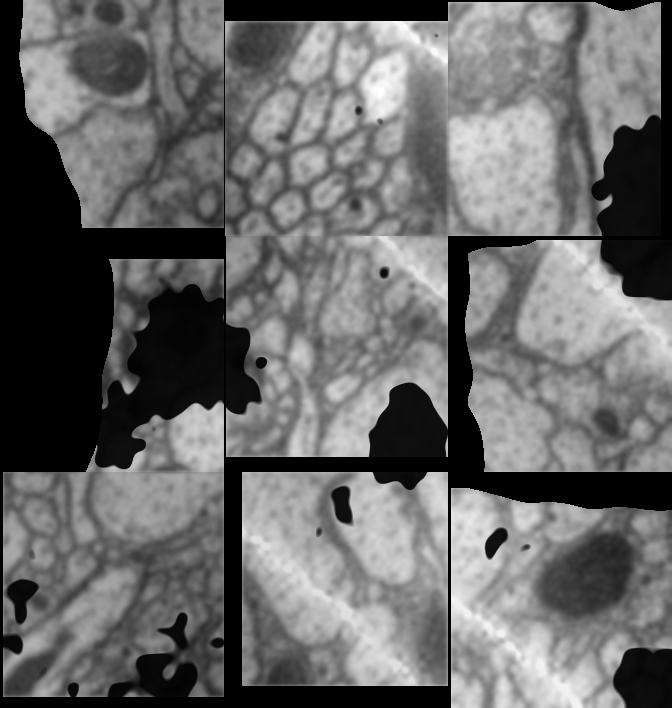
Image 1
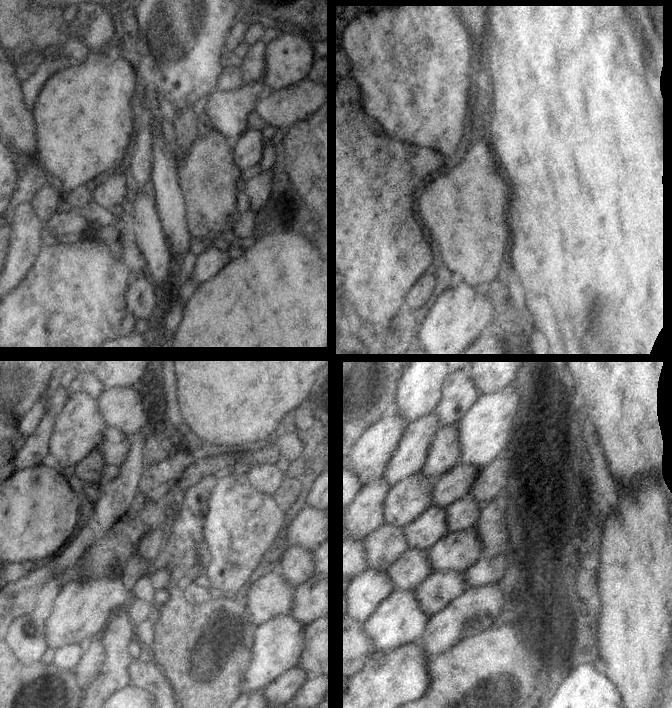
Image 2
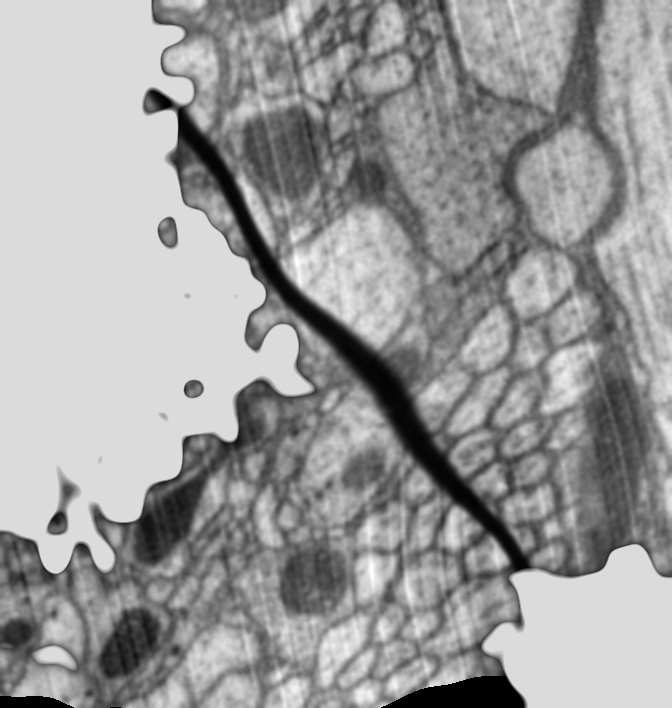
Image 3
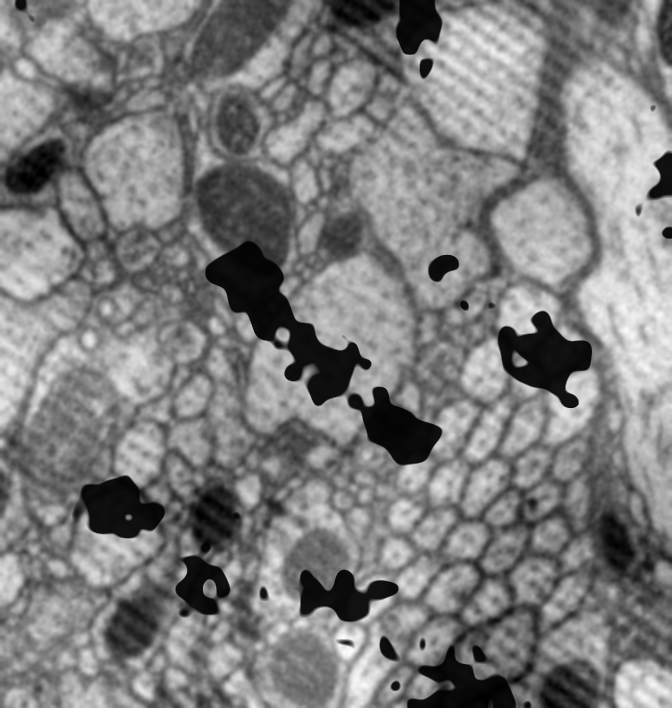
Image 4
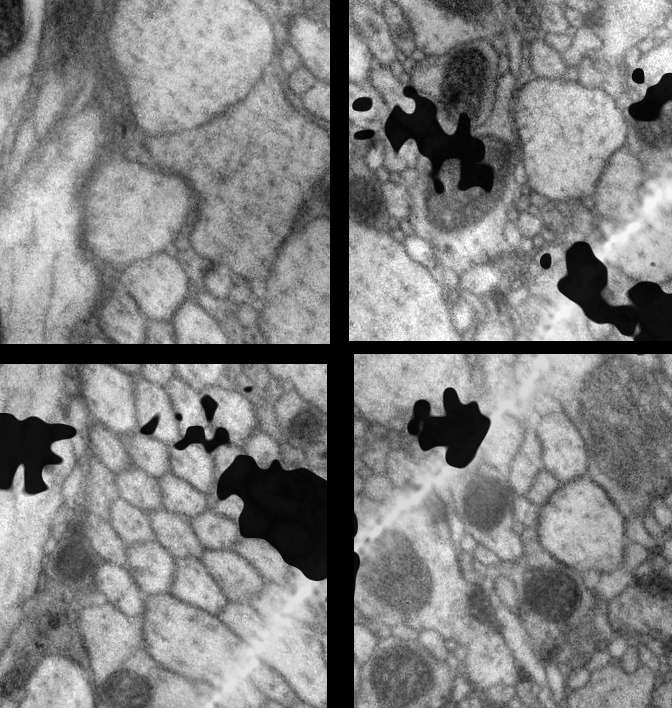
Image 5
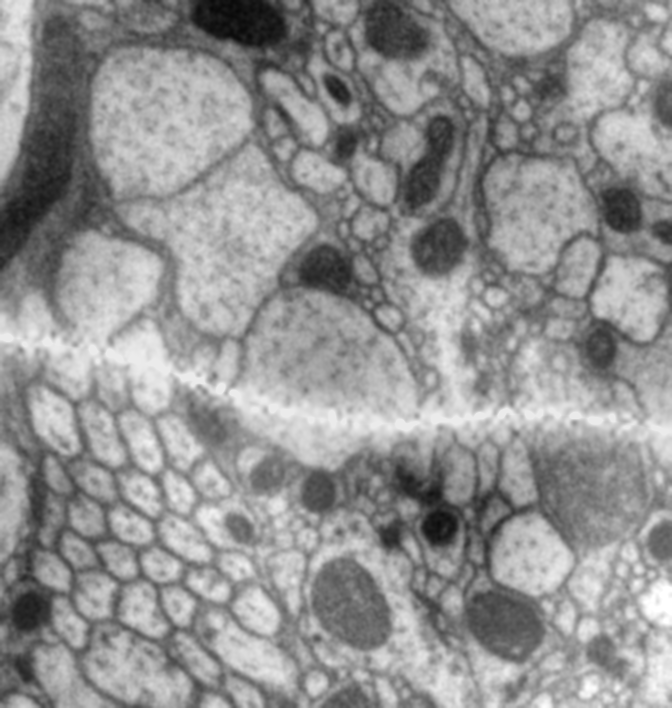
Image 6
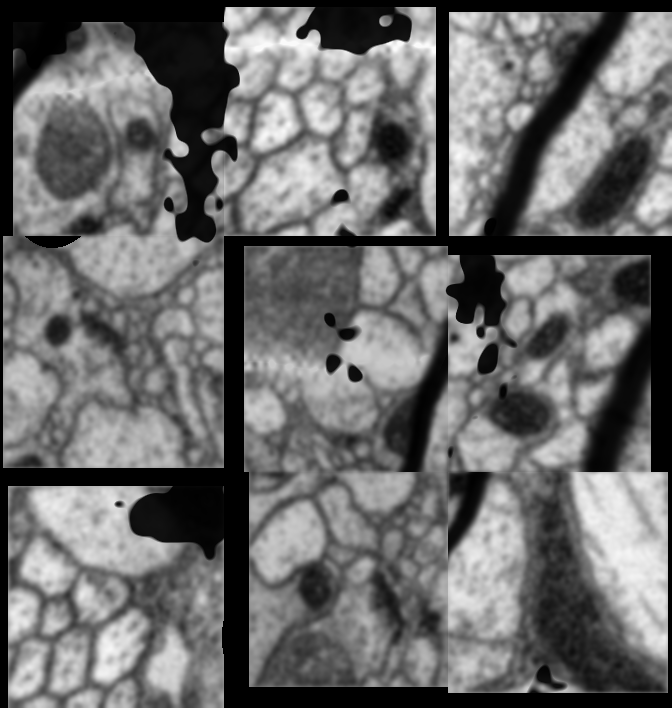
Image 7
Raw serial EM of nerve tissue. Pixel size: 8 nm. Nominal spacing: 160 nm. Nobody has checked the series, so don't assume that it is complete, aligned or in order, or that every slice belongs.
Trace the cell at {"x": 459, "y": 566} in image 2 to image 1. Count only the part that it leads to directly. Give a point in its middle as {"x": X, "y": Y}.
{"x": 357, "y": 212}

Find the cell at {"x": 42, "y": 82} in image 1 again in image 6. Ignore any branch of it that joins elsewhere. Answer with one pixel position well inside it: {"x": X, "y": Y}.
{"x": 633, "y": 293}

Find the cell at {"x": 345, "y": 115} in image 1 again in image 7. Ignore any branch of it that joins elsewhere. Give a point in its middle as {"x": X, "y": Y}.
{"x": 68, "y": 672}

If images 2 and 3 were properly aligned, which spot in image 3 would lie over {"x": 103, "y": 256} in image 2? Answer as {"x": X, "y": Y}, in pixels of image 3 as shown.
{"x": 216, "y": 202}

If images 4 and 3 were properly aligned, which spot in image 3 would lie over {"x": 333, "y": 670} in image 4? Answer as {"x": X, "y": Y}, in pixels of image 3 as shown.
{"x": 351, "y": 588}

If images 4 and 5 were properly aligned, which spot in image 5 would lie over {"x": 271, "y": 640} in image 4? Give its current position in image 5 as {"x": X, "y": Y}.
{"x": 443, "y": 644}

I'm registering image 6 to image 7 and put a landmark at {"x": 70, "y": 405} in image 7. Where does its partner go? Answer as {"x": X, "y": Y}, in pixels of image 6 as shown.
{"x": 576, "y": 156}

